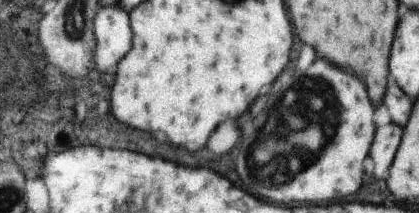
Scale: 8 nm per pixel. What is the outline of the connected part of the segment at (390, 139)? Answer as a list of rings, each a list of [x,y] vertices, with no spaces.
[[[394,123],[378,127],[378,139],[374,139],[374,151],[370,151],[370,157],[374,161],[374,175],[378,179],[388,177],[388,169],[392,165],[402,134],[403,127],[398,127]]]

